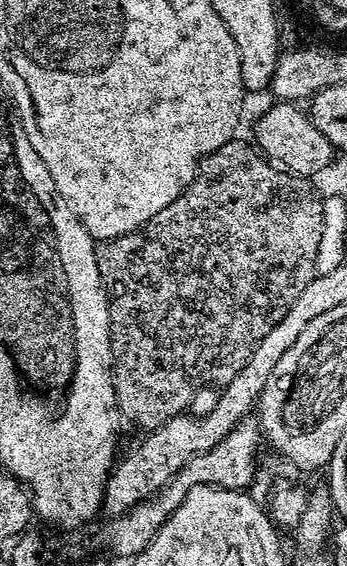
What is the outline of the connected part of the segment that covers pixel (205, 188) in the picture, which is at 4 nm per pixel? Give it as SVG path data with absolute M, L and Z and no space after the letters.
M235 139L224 143L224 147L220 147L216 151L212 151L206 157L202 158L197 173L194 175L193 181L177 199L172 203L168 203L168 207L164 207L164 211L160 211L156 215L152 215L152 219L148 219L148 223L144 223L136 231L132 231L123 237L117 237L111 241L101 242L95 248L96 267L100 271L100 279L102 286L106 288L106 300L110 303L110 356L112 358L112 372L114 375L114 394L118 400L118 408L123 414L126 413L142 428L142 431L153 431L159 429L160 426L168 423L174 417L185 414L189 410L193 396L202 388L224 387L233 377L241 371L248 359L252 355L254 348L258 346L260 341L268 335L268 331L272 331L272 327L280 317L286 314L286 308L294 301L296 295L300 295L300 291L304 291L304 287L308 287L308 283L314 278L314 264L316 263L316 251L320 247L320 231L324 231L324 211L322 210L323 194L318 194L314 190L314 181L308 177L300 177L296 173L290 173L287 169L283 169L273 164L269 157L262 156L261 152L249 140L241 141Z

